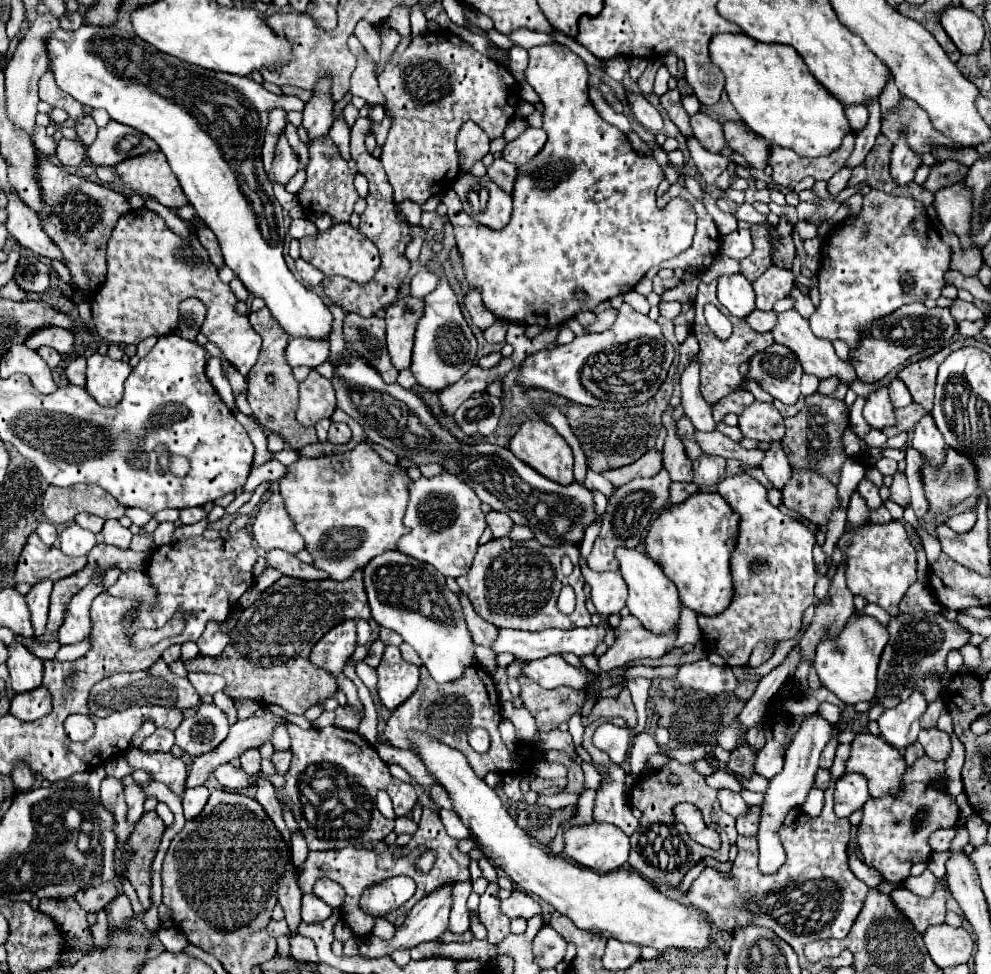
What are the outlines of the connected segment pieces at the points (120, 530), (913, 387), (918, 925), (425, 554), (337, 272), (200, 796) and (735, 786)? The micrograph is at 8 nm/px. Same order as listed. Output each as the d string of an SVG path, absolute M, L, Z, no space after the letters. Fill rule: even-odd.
M106 520L100 538L104 540L104 544L114 544L118 548L128 548L130 540L132 540L132 532L128 528L124 528L118 520Z
M958 340L954 344L948 344L946 348L942 348L940 352L914 362L910 366L906 366L904 370L898 372L898 378L906 384L906 388L910 390L912 398L916 404L920 404L924 410L932 408L932 400L934 400L934 386L936 386L936 370L938 366L954 352L960 350L966 344L966 340Z
M942 880L936 882L936 890L928 898L912 894L908 888L898 888L892 894L894 904L910 918L914 928L924 934L926 928L942 924L946 916L946 886Z
M442 472L434 478L420 476L410 482L408 508L404 514L404 526L410 528L406 536L398 540L398 550L420 562L434 566L446 578L464 576L470 570L478 540L486 528L484 512L474 490L450 472Z
M334 224L322 234L302 238L300 254L306 262L310 262L320 272L324 272L324 276L344 276L358 284L370 282L376 270L380 268L380 256L376 244L368 240L364 234L360 234L356 228L352 228L350 224Z
M196 786L196 788L190 788L188 792L184 792L182 804L184 804L186 820L194 820L202 812L202 808L208 802L208 796L210 796L210 790L206 786Z
M719 770L714 773L714 783L707 783L713 788L728 788L731 791L739 793L741 786L734 777L726 774L724 771Z

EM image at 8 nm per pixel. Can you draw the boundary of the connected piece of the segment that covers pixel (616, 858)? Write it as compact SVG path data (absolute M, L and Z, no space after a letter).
M564 822L564 828L564 852L578 864L596 872L610 872L626 864L630 840L618 828L598 822L588 826L570 826L570 822Z

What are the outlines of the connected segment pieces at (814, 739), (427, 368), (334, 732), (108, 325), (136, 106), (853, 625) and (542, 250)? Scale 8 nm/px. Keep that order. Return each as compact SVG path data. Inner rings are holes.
M820 714L808 716L808 720L796 732L790 748L786 750L784 768L770 780L770 784L764 792L764 800L760 804L762 812L760 812L760 832L758 832L758 848L760 848L758 868L762 870L762 874L774 874L786 862L786 852L782 848L778 830L782 828L788 812L792 808L800 808L806 802L806 796L808 796L810 788L814 786L814 774L818 770L818 758L820 758L824 746L828 744L830 734L832 734L832 728Z
M428 262L428 268L434 270L440 278L438 288L425 296L424 316L416 326L416 340L414 340L414 354L412 354L412 374L416 376L418 384L430 392L440 392L450 384L456 384L474 364L478 342L462 316L458 298L448 284L448 278L442 274L442 266L436 262Z
M296 724L288 726L288 734L292 740L292 764L284 776L286 784L280 788L278 800L294 814L310 850L336 850L344 848L344 842L384 840L394 830L394 820L388 820L378 812L378 790L388 790L396 814L410 814L416 804L414 786L394 778L388 772L388 764L382 762L374 746L360 734L336 726L302 730ZM322 780L330 780L332 784L326 788L326 784L322 786ZM346 790L350 796L342 796Z
M148 208L126 212L108 240L108 276L92 300L92 320L100 338L112 344L140 344L148 336L166 336L178 324L178 304L190 296L202 300L208 308L200 332L246 376L258 360L262 338L250 328L248 316L236 312L238 298L218 278L218 270L196 232L192 230L190 236L182 238ZM190 254L196 254L200 262L188 262Z
M84 24L80 26L78 30L70 32L70 30L62 30L58 28L56 32L52 32L52 36L46 38L46 52L48 52L48 58L50 58L50 70L54 74L54 80L56 84L68 92L72 98L76 98L80 104L86 104L90 108L104 108L112 120L120 122L120 124L126 124L126 126L132 126L136 128L138 132L146 134L150 140L154 140L160 150L166 154L168 158L168 164L170 168L174 170L174 174L178 176L180 180L180 186L188 198L188 202L194 206L194 210L198 212L198 216L204 220L204 224L216 234L218 242L220 242L220 248L222 248L222 254L224 254L224 260L226 260L226 266L234 270L234 274L244 282L244 286L250 290L250 294L262 298L266 302L266 306L270 308L272 316L278 320L278 324L292 336L304 336L304 338L328 338L330 332L332 332L332 316L328 312L328 308L324 306L324 302L320 300L320 296L316 296L312 290L308 290L306 286L302 286L294 274L288 270L286 262L284 262L284 256L282 256L282 246L284 246L284 236L286 236L286 228L284 228L284 212L282 212L282 206L278 204L276 196L274 196L274 190L272 190L272 182L268 180L268 176L264 174L264 168L262 168L262 136L264 136L264 130L266 130L266 124L268 124L268 112L272 108L286 108L288 112L290 110L298 110L302 112L304 110L304 102L300 98L294 98L294 96L276 96L272 92L268 92L264 86L256 84L252 78L242 78L242 76L232 76L232 74L224 74L224 72L214 72L214 70L206 70L206 68L198 68L198 66L192 66L192 64L186 64L174 56L168 56L164 52L158 52L154 46L146 44L142 38L138 38L136 34L128 34L116 26L110 26L110 28L102 28L102 26L90 26L90 24Z
M866 614L860 618L852 616L848 620L848 626L840 632L838 640L824 640L818 644L814 668L822 684L846 704L872 702L876 686L878 686L876 670L878 670L878 662L880 662L886 642L888 642L888 632L884 626L878 624L878 620Z
M540 44L528 50L530 54L530 64L526 70L526 82L536 90L536 94L540 96L540 102L544 104L543 126L542 128L548 134L548 142L542 148L540 154L536 154L528 164L518 168L518 178L514 182L514 212L512 212L512 220L508 222L506 228L502 230L490 230L490 228L482 228L482 224L476 224L464 210L462 204L456 196L454 190L448 190L446 194L440 196L440 200L448 206L448 220L454 226L454 238L456 238L456 246L458 252L462 256L462 264L466 270L466 280L470 284L470 288L480 288L482 296L484 296L484 306L488 310L492 310L498 318L504 318L508 322L522 322L522 324L538 324L542 328L558 328L564 320L576 316L580 310L592 310L594 306L598 306L604 300L610 300L618 294L626 294L630 292L642 278L644 274L652 268L658 266L664 260L670 260L674 256L678 256L680 252L684 252L686 248L690 248L692 244L692 236L694 236L694 224L696 224L696 214L694 210L682 202L682 200L672 200L664 210L660 210L656 206L656 188L658 184L664 180L664 170L662 166L652 158L652 156L644 156L644 154L636 154L626 138L624 132L620 132L616 126L604 122L600 118L600 114L594 110L590 98L588 98L588 70L586 64L580 56L576 56L572 50L568 50L566 46L560 44ZM576 290L582 290L586 294L586 300L578 300L574 298Z

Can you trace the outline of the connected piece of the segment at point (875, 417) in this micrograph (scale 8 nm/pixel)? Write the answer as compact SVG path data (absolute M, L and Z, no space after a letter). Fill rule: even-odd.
M878 388L864 406L864 420L870 424L874 430L884 430L886 426L896 424L894 408L888 398L888 388Z

